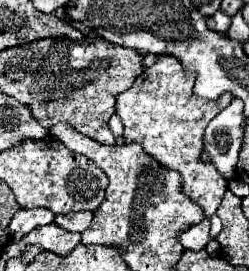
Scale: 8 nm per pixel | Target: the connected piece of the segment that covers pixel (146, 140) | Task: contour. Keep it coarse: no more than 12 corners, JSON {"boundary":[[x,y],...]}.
{"boundary":[[159,56],[117,96],[125,142],[179,170],[211,218],[227,180],[201,160],[203,130],[233,96],[193,94]]}

